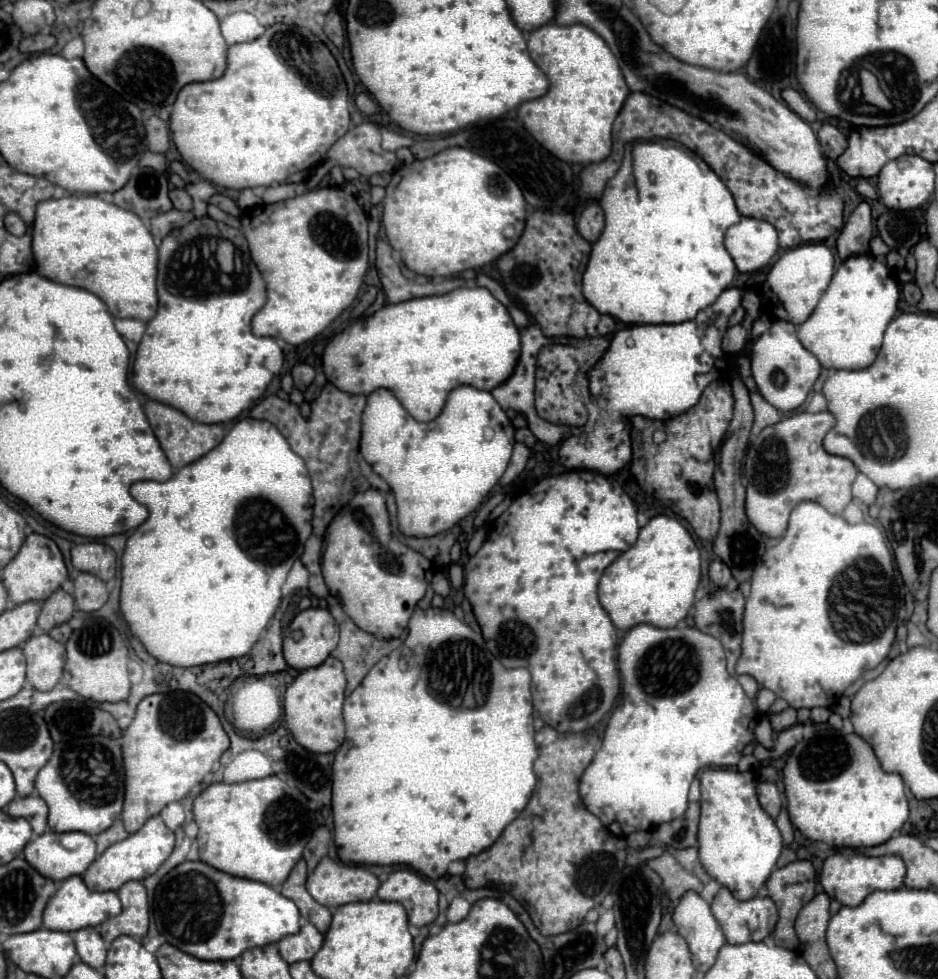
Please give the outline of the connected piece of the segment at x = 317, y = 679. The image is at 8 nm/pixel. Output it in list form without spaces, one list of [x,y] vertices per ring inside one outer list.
[[[328,658],[316,668],[300,672],[284,696],[284,720],[294,740],[310,752],[336,752],[345,740],[342,704],[345,700],[346,676],[338,658]]]

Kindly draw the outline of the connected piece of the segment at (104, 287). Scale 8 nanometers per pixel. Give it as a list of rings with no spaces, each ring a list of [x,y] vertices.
[[[114,193],[84,196],[66,196],[60,200],[44,200],[36,206],[36,220],[32,230],[32,253],[35,270],[40,276],[96,292],[112,312],[114,318],[136,318],[148,322],[156,314],[157,296],[157,245],[144,226],[144,222],[130,210],[114,204]]]

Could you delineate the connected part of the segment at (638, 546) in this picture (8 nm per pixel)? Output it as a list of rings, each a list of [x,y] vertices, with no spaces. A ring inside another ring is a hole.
[[[660,514],[640,528],[636,544],[604,570],[598,598],[617,629],[628,630],[636,624],[674,628],[694,604],[700,578],[701,554],[690,532],[678,518]]]

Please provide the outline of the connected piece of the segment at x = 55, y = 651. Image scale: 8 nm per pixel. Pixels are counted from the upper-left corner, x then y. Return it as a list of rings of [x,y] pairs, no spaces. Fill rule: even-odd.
[[[48,634],[32,636],[24,644],[24,656],[28,662],[28,682],[36,690],[52,690],[64,670],[66,648]]]

